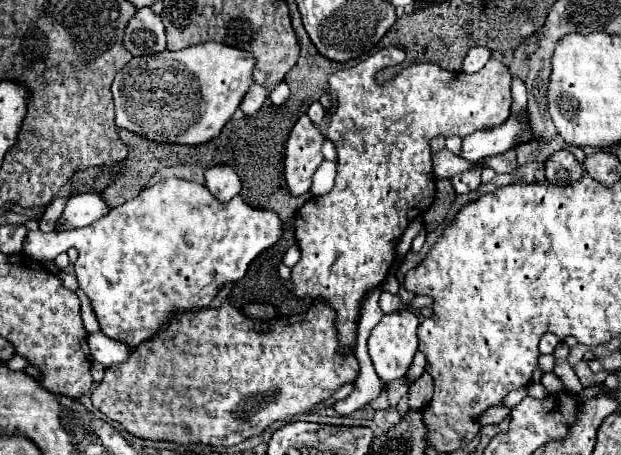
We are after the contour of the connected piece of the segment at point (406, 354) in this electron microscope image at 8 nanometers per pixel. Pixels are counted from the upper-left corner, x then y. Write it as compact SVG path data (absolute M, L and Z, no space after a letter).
M397 310L391 314L385 314L379 324L373 328L371 338L369 338L369 356L373 360L373 366L383 382L397 380L407 374L409 366L413 364L413 356L419 346L417 338L417 326L419 326L419 316L411 310Z

